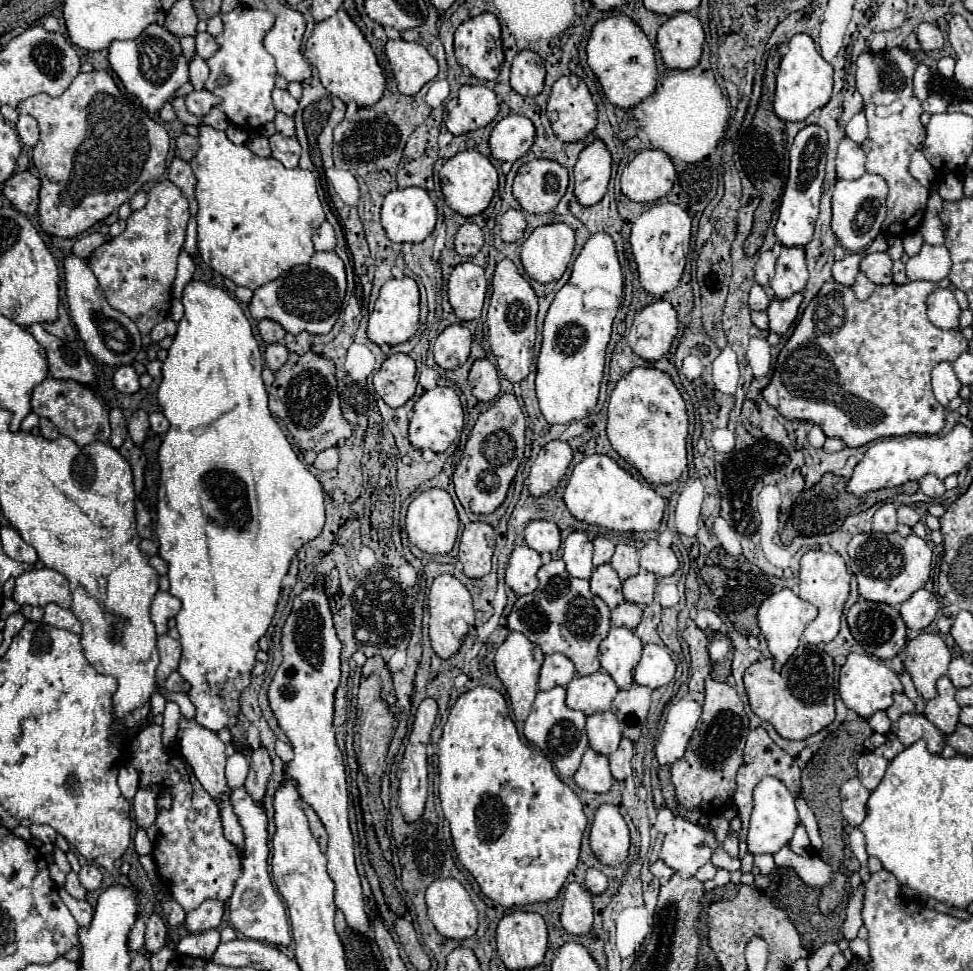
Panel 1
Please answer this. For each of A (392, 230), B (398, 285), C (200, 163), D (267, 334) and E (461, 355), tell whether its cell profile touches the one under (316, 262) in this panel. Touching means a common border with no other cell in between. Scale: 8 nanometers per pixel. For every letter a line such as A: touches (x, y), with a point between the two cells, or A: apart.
A: apart
B: apart
C: touches (284, 272)
D: touches (275, 322)
E: apart

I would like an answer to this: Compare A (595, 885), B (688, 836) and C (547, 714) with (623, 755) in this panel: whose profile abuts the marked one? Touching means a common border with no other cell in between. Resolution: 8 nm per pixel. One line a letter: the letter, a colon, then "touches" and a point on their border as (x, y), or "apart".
A: apart
B: apart
C: apart

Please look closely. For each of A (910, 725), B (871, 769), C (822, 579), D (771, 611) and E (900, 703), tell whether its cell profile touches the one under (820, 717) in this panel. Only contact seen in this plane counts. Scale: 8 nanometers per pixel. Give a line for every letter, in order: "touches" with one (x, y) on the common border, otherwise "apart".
A: apart
B: apart
C: touches (811, 644)
D: touches (787, 659)
E: apart

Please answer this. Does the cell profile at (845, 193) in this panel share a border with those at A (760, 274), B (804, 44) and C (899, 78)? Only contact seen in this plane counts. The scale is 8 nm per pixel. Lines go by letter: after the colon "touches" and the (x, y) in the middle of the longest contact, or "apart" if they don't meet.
A: apart
B: apart
C: touches (886, 194)

